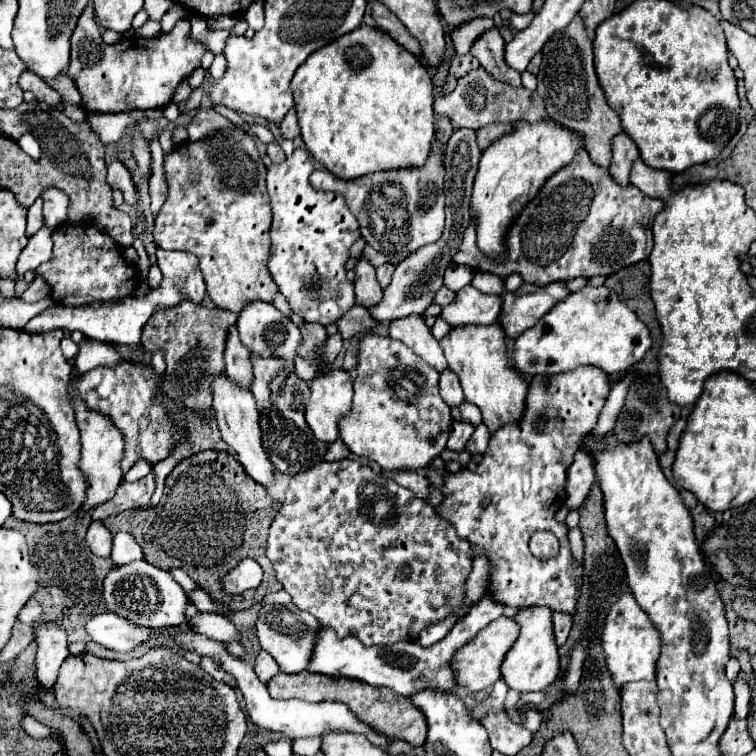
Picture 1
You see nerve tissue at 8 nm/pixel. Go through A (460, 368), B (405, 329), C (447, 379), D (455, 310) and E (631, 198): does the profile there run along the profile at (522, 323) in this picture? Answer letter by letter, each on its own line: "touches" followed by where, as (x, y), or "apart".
A: touches (502, 328)
B: apart
C: apart
D: touches (501, 308)
E: touches (543, 285)

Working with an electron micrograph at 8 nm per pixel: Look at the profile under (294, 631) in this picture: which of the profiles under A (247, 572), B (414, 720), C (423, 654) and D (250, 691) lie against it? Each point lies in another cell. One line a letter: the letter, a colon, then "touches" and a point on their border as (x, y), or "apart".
A: apart
B: touches (293, 673)
C: touches (313, 649)
D: apart

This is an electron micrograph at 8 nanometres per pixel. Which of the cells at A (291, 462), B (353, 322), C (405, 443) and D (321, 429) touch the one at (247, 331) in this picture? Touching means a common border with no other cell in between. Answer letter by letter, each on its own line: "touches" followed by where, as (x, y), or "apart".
A: touches (271, 356)
B: apart
C: apart
D: apart

